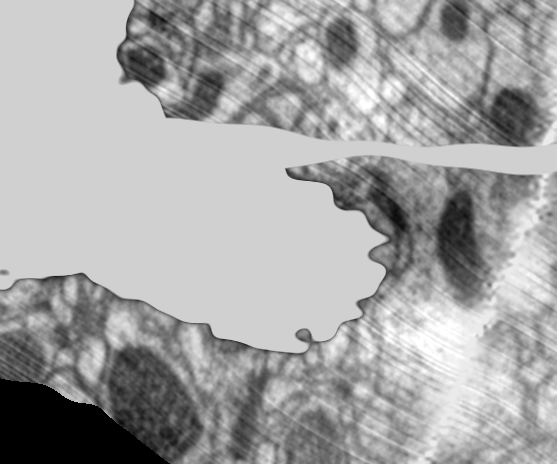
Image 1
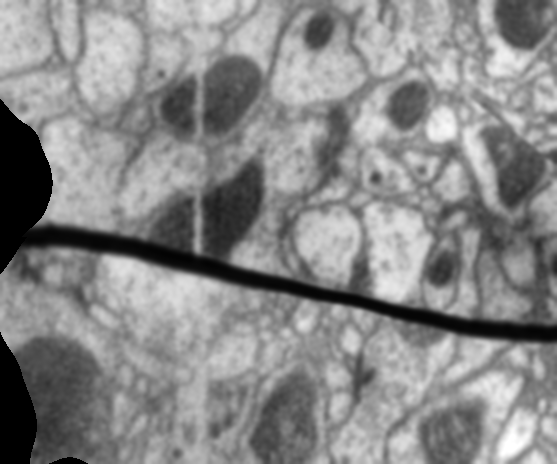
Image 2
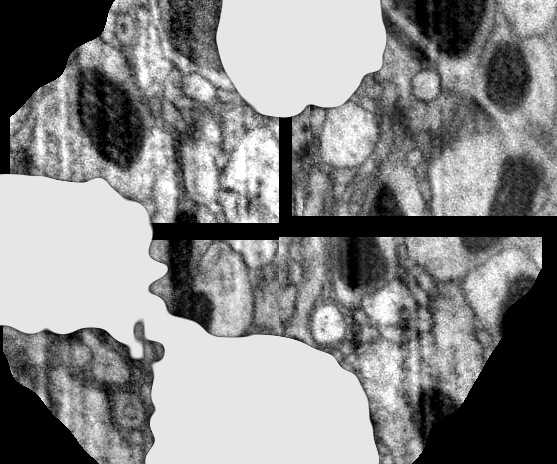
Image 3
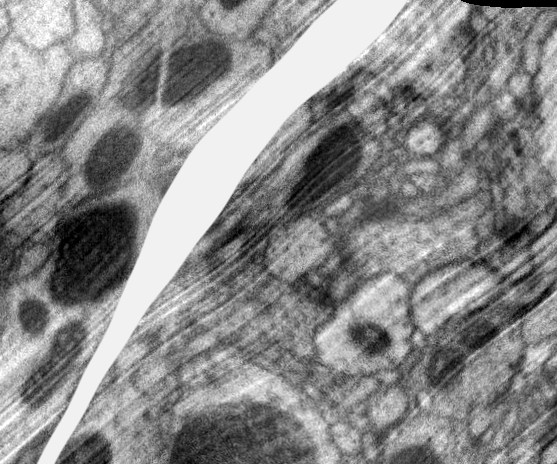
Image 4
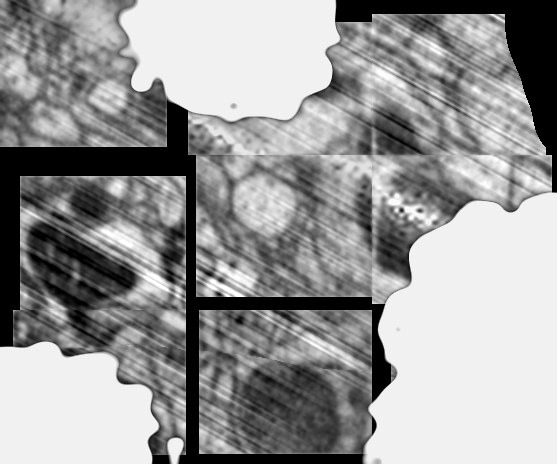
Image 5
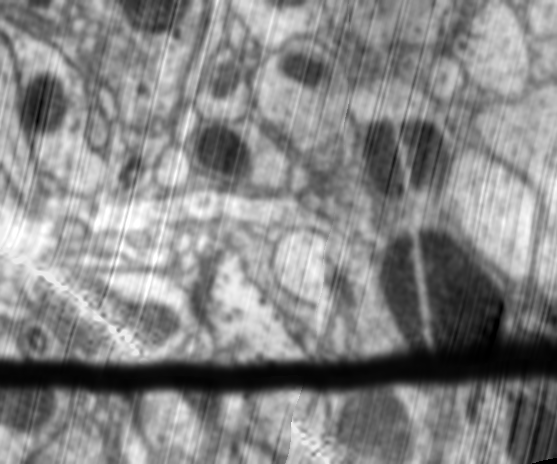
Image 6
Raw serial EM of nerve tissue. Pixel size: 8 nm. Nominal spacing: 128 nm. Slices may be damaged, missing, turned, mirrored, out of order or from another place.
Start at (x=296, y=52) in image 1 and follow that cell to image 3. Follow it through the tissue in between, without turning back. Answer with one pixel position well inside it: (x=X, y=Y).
(x=327, y=325)

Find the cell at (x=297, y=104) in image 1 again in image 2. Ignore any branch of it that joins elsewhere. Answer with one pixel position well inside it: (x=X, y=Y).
(x=455, y=183)

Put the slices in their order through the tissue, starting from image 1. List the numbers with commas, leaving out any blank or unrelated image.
1, 2, 6, 5, 3, 4

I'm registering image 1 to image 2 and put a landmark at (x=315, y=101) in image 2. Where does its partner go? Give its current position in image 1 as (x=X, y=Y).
(x=433, y=107)

